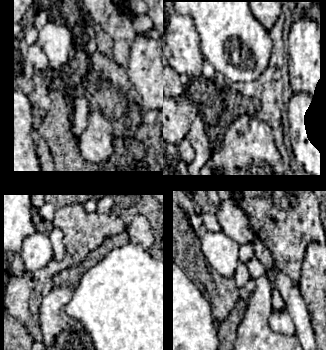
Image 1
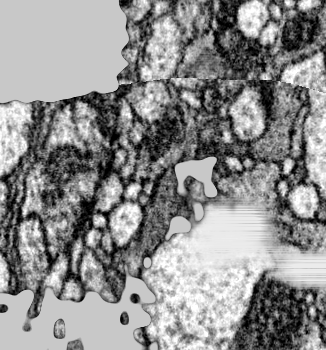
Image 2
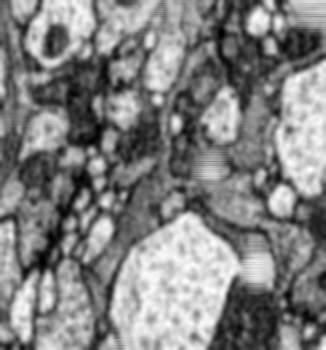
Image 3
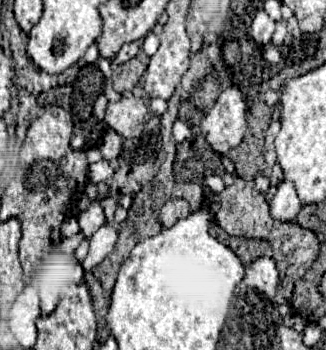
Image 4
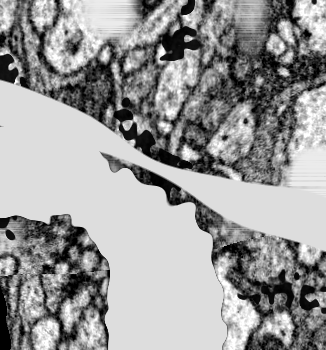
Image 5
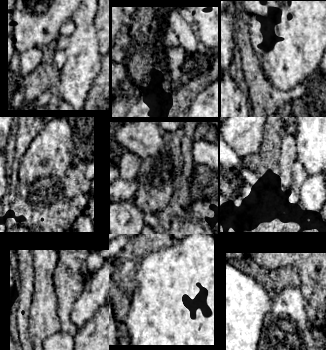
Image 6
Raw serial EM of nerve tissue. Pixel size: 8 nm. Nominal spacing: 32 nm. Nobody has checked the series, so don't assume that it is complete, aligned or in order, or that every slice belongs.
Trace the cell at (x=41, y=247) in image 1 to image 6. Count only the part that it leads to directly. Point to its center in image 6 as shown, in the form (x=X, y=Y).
(x=315, y=190)

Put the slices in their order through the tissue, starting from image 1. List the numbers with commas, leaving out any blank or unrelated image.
1, 2, 3, 4, 5, 6

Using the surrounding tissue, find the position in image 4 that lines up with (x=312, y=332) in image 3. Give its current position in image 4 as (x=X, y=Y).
(x=313, y=339)

